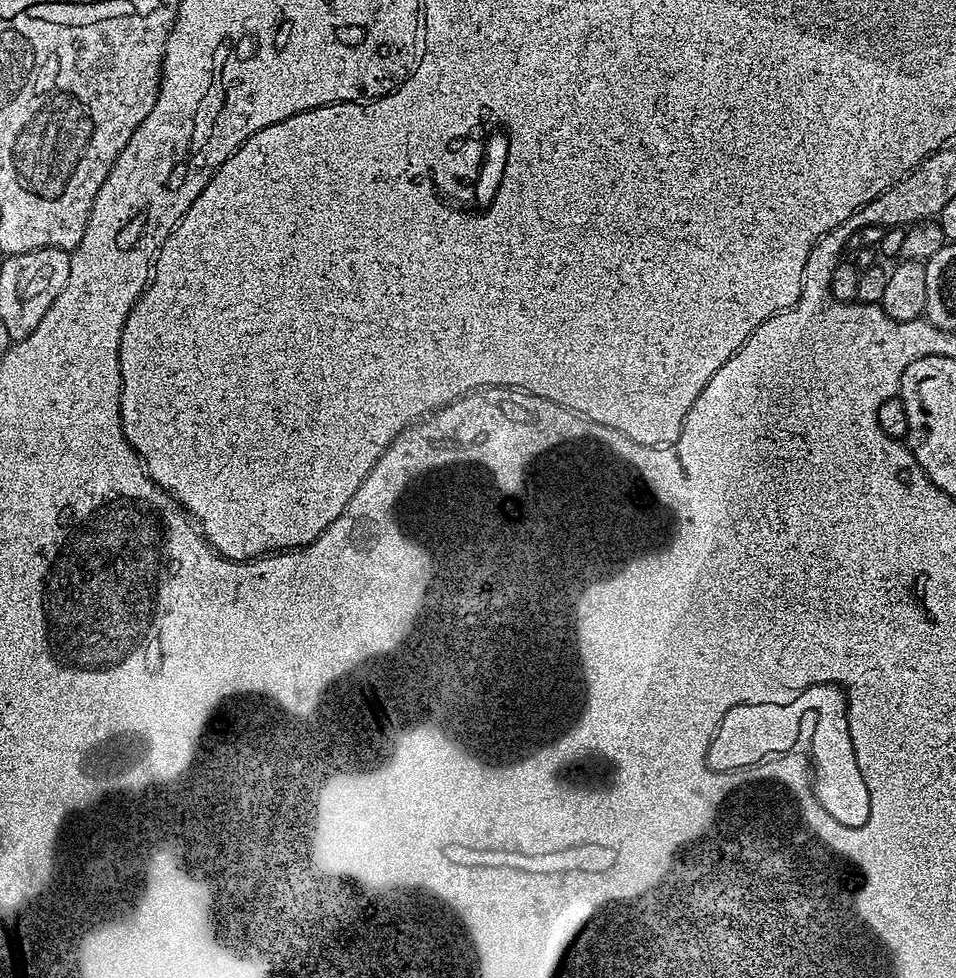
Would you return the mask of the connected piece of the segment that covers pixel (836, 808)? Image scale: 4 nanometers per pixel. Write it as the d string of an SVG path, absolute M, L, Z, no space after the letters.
M845 705L813 707L807 719L812 721L812 724L814 721L808 752L812 767L813 792L820 806L830 814L833 823L840 825L843 829L848 824L860 824L860 820L871 816L870 794L866 790L862 772L858 770Z

